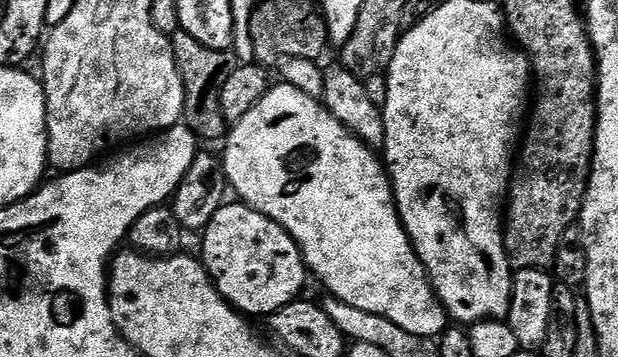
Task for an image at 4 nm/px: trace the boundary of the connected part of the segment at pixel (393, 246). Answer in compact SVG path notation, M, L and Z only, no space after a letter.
M284 82L278 83L278 85L278 88L277 85L270 87L266 96L255 106L251 106L251 110L247 110L247 114L243 114L243 118L238 124L232 125L228 129L227 139L223 144L225 147L223 163L228 187L232 191L234 188L241 195L238 197L244 203L259 210L259 214L267 214L267 218L271 218L276 224L283 226L283 230L287 230L287 234L291 234L291 238L299 246L301 257L305 259L306 269L312 275L314 272L325 283L324 291L328 295L347 302L347 306L359 306L359 310L367 310L371 314L385 316L391 322L395 322L395 326L403 326L403 330L407 330L407 334L426 338L440 336L447 327L447 313L445 307L437 299L437 293L433 291L433 284L429 281L423 262L417 257L417 252L413 249L413 244L409 241L409 236L401 224L401 215L397 213L397 201L393 198L393 185L389 182L389 174L382 157L374 149L368 148L355 133L347 131L330 114L320 99L309 97L301 90L296 89L295 86Z

